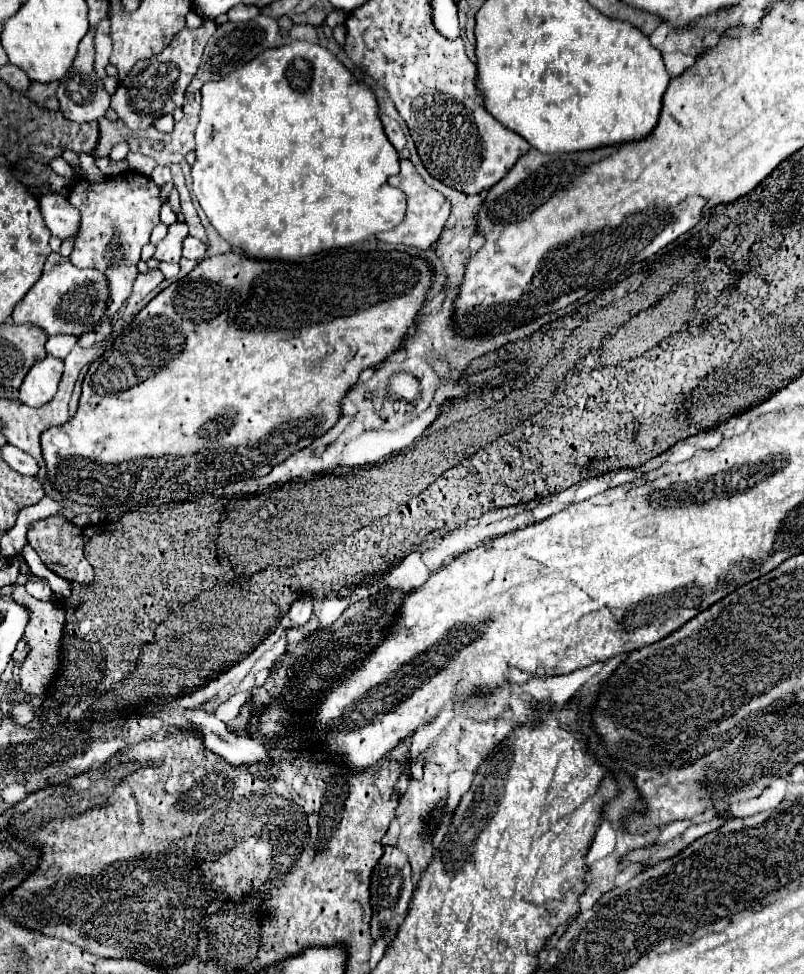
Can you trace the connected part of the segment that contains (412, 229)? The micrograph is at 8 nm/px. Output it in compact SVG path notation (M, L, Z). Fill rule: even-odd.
M408 159L400 161L400 173L390 177L388 183L406 193L408 211L406 211L404 221L398 227L394 227L392 231L386 231L386 233L378 233L377 238L384 243L390 243L390 245L404 245L404 247L412 247L416 251L428 251L438 241L438 237L444 229L444 223L448 221L450 203L442 197L442 193L434 191L430 185L424 183L424 179L416 173L414 165Z

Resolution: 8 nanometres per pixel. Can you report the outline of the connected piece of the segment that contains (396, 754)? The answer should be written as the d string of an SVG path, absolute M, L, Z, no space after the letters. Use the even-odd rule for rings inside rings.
M410 739L402 741L396 749L392 749L388 757L394 757L398 763L406 763L408 761L408 747L410 747Z

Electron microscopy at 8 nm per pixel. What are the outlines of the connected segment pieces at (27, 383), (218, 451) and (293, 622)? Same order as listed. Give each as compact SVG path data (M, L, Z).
M46 355L28 371L20 387L20 401L30 407L40 407L46 401L50 401L56 393L62 371L64 363L52 355Z
M346 251L342 255L326 255L308 263L250 261L236 253L224 253L200 261L192 273L160 291L134 317L124 333L116 337L112 347L108 347L90 365L82 381L82 397L76 415L64 425L50 427L42 433L40 445L46 461L48 479L54 483L56 491L76 503L98 507L106 513L126 513L146 505L190 501L222 485L268 475L274 465L282 463L292 453L322 437L338 421L340 401L346 389L356 383L362 369L378 365L400 347L406 329L416 321L426 291L430 289L430 281L430 267L422 259L402 251Z
M300 599L300 601L296 601L296 603L290 607L290 611L288 611L286 629L290 629L290 627L300 627L300 625L304 625L310 617L312 617L312 601L310 601L310 599Z

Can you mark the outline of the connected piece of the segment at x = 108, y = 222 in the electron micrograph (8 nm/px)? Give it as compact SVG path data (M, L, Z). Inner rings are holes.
M128 171L124 175L112 176L102 183L90 183L88 179L78 177L68 195L68 201L82 215L82 229L78 233L70 259L76 267L96 267L108 275L108 319L112 319L114 313L120 311L124 299L132 293L132 283L138 275L136 263L140 261L140 251L150 241L150 233L158 223L158 193L160 189L152 179Z

